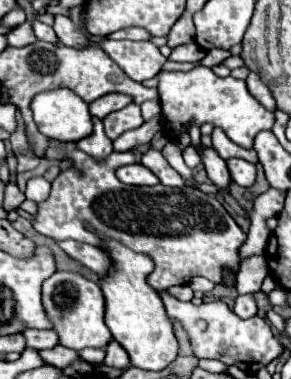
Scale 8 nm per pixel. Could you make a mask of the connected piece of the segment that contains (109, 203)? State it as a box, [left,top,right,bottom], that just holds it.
[33,140,247,290]

